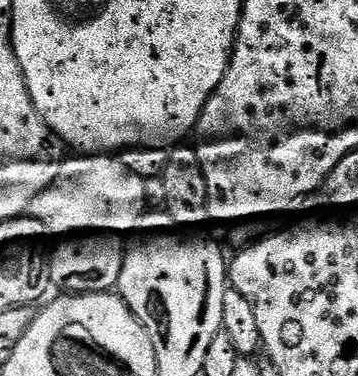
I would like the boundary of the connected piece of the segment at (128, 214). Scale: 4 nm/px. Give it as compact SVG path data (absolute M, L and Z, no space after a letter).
M78 153L73 157L77 158L66 157L62 161L59 176L31 200L28 217L43 220L53 236L71 236L76 232L112 232L125 236L128 230L136 231L147 213L146 179L135 176L117 156Z

